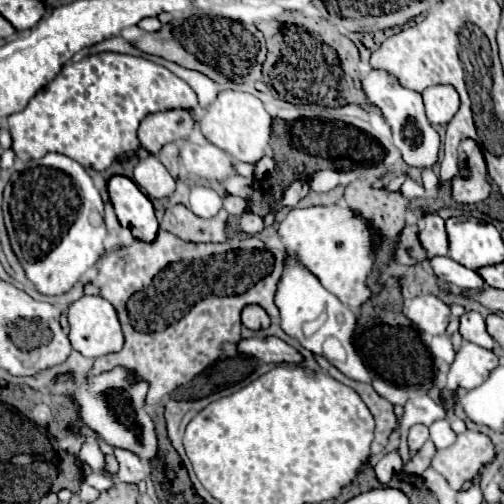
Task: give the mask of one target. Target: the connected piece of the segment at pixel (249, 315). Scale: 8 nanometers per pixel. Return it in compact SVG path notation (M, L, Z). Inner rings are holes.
M245 306L241 312L241 320L243 320L243 326L251 330L261 330L271 326L271 320L261 306Z

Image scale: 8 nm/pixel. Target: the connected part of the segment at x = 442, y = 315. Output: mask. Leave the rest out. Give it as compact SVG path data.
M425 294L425 296L417 296L413 300L407 300L403 306L403 314L419 328L419 334L423 343L428 345L430 340L437 336L443 336L449 324L449 306L433 296L433 294Z

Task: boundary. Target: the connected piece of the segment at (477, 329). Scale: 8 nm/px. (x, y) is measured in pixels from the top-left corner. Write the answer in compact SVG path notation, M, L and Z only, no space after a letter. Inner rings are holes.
M465 312L461 316L459 332L461 332L463 340L467 340L467 342L473 342L487 350L495 348L495 340L489 336L489 332L485 328L485 318L479 312Z

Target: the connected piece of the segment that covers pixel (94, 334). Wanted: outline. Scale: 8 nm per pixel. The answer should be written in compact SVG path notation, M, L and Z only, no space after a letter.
M83 296L77 302L73 302L69 306L67 312L69 318L69 340L71 346L81 352L87 358L99 358L105 354L113 354L119 352L123 348L123 332L121 332L121 324L117 318L115 308L111 306L111 302L107 302L101 296Z

